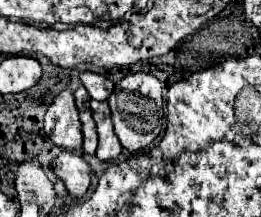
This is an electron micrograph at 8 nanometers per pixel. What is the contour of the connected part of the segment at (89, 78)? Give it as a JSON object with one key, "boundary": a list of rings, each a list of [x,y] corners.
{"boundary":[[[84,72],[84,74],[80,76],[80,80],[82,80],[84,88],[88,90],[88,94],[90,94],[94,100],[108,100],[108,96],[112,94],[114,84],[112,84],[108,78],[104,78],[104,76],[96,74],[96,72]]]}

